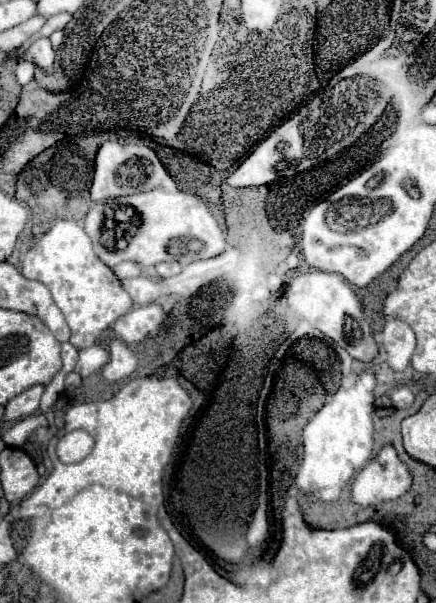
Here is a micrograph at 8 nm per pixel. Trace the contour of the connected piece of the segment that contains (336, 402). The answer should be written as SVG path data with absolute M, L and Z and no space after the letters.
M360 372L352 388L338 390L304 426L304 460L296 476L296 486L312 498L338 500L344 486L362 468L374 450L374 388L376 374Z

